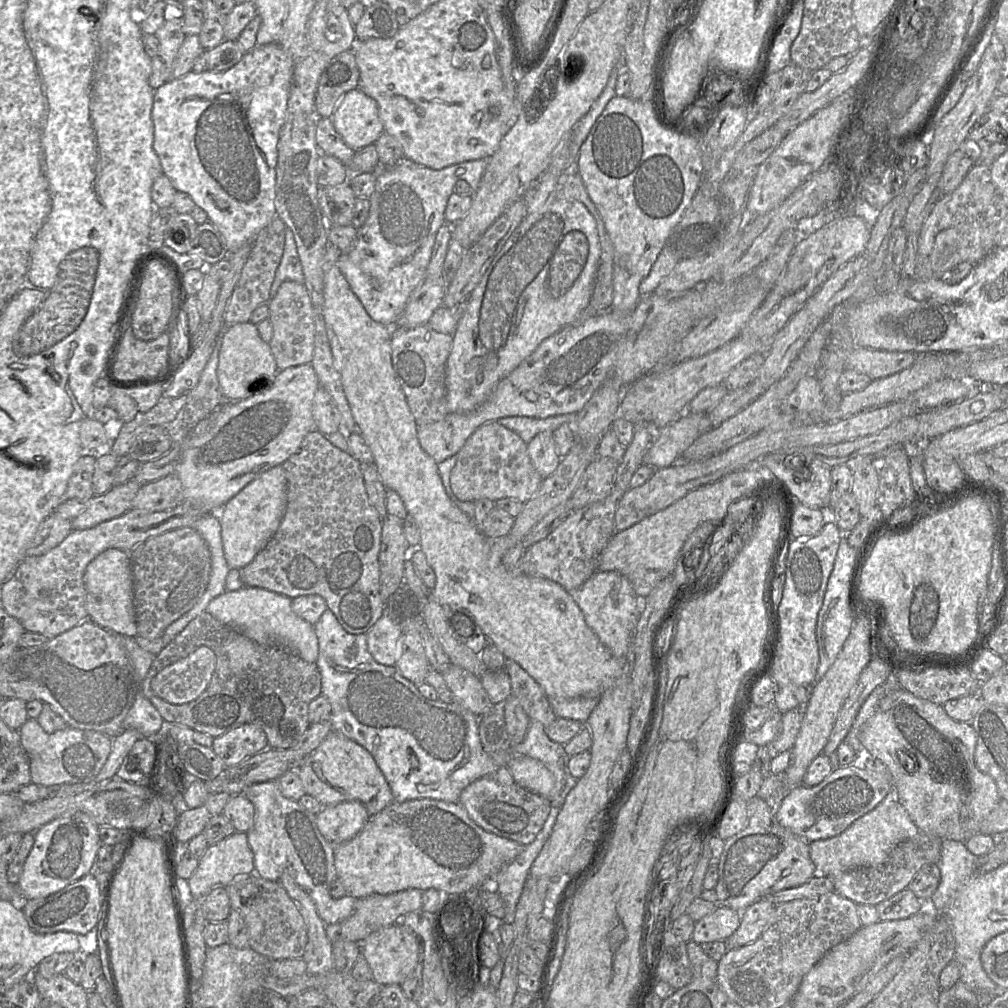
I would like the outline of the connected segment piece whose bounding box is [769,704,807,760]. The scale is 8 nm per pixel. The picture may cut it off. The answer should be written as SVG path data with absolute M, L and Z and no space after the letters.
M800 704L796 708L782 714L780 733L769 746L771 760L782 752L791 751L802 726L806 708L807 704Z

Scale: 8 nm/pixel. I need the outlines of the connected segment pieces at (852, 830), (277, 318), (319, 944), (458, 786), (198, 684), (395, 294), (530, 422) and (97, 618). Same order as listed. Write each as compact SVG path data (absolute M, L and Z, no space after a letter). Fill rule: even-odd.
M885 798L873 810L855 820L844 832L828 839L810 842L810 857L817 873L839 875L850 869L872 867L883 863L901 842L919 832L906 809L893 798Z
M283 282L268 302L273 335L269 342L279 371L289 367L311 364L314 352L314 310L304 283Z
M284 872L278 882L297 905L307 927L307 944L302 957L306 972L313 975L330 972L333 970L332 943L313 900L288 872Z
M329 609L322 613L313 627L319 649L315 663L321 675L321 695L325 696L331 704L329 720L332 731L342 733L372 755L391 789L394 802L402 803L408 800L429 798L457 803L464 788L499 767L507 765L514 756L528 756L539 760L552 773L554 787L551 795L547 798L550 803L550 811L542 829L534 841L523 846L521 853L494 878L496 890L505 904L505 916L502 921L512 923L516 905L529 877L529 870L549 838L567 794L578 781L569 771L570 756L565 753L564 745L552 741L540 722L530 721L525 737L520 744L511 749L501 749L496 753L488 754L483 750L479 738L479 717L477 715L458 702L445 703L439 699L431 700L424 697L411 681L400 674L396 666L386 666L376 662L368 652L366 634L346 632ZM352 646L357 647L357 654L355 657L349 658L348 649Z
M200 646L187 657L161 670L151 681L152 690L168 703L189 703L207 688L215 662L214 652L206 646Z
M403 157L393 166L378 170L375 190L369 197L368 217L357 229L352 250L339 254L336 262L374 321L391 328L397 326L410 295L425 279L437 231L445 223L449 197L456 182L461 180L457 175L463 176L466 167L485 169L487 160L470 160L434 170Z
M568 413L550 416L547 418L534 418L528 416L508 416L496 420L499 424L517 433L526 443L539 433L554 431L564 423L573 424L577 413Z
M116 548L103 551L88 564L83 581L88 619L110 632L135 638L138 633L129 552Z

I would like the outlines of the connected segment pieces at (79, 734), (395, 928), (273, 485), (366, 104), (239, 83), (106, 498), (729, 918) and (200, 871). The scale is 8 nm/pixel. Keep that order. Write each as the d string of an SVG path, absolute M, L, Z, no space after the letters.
M28 718L18 733L29 758L31 782L36 785L50 787L88 783L100 772L111 752L112 739L97 731L66 727L47 734L37 719Z
M396 923L379 929L359 943L361 956L367 961L372 980L382 985L401 985L408 977L414 975L418 963L419 948L414 933L405 926Z
M282 465L263 472L217 512L224 556L230 569L248 565L277 531L287 505L287 481Z
M359 88L343 95L331 119L337 133L354 151L375 144L384 132L376 101Z
M279 43L256 45L252 50L245 52L237 64L224 72L209 70L204 72L190 71L181 78L170 79L154 91L152 107L154 125L153 148L159 158L163 174L169 178L176 191L187 193L195 205L206 212L208 221L223 236L228 252L235 252L246 244L251 244L252 247L252 243L258 233L277 216L275 208L277 145L280 129L285 121L294 67L295 63L292 57Z
M134 479L114 486L102 495L94 495L86 509L71 520L72 530L92 528L132 509L132 501L141 485Z
M718 906L711 914L695 923L691 939L698 944L728 940L740 926L741 913Z
M235 831L225 839L209 845L203 856L199 859L198 867L188 879L193 898L203 898L214 887L226 887L236 877L250 874L254 867L254 856L249 846L247 834Z

